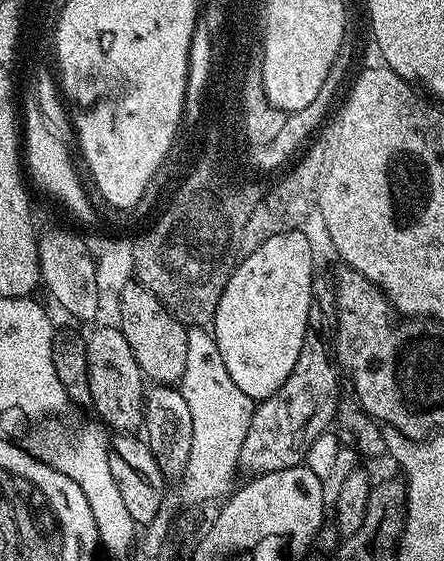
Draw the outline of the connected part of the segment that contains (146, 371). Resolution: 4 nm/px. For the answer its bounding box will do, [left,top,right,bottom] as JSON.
[117,279,188,387]

